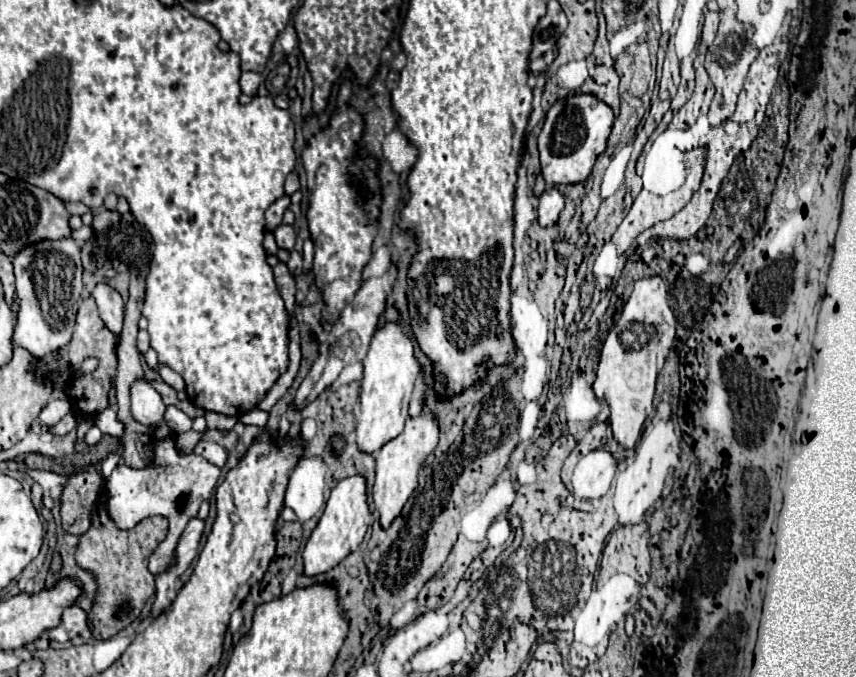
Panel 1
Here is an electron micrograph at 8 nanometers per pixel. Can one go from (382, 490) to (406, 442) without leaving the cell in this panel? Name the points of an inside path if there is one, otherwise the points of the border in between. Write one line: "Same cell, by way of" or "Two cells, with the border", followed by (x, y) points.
Same cell, by way of (380, 485)

